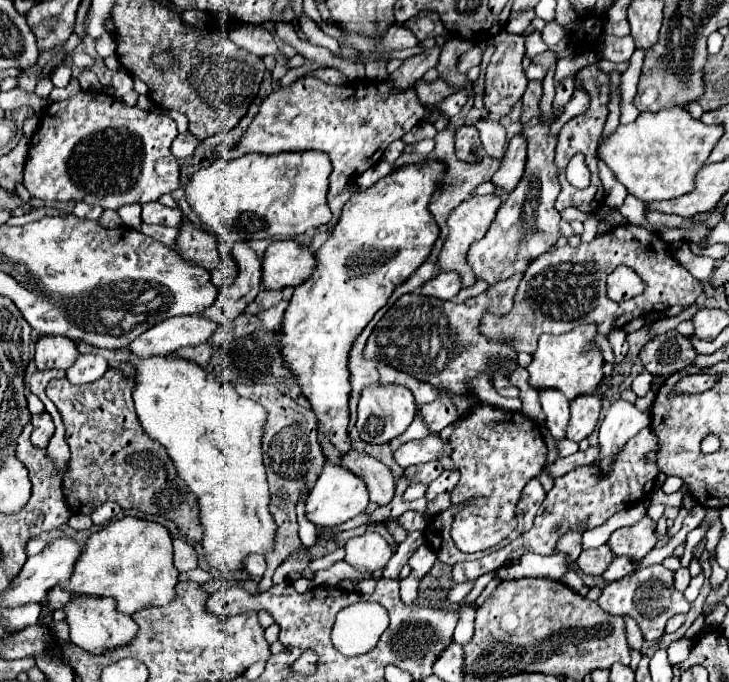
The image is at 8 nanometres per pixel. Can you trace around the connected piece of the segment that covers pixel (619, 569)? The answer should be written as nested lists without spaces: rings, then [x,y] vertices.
[[[620,556],[620,558],[614,558],[614,560],[610,562],[610,566],[608,566],[606,572],[602,574],[602,578],[604,578],[606,582],[614,582],[614,580],[620,580],[620,578],[628,576],[632,570],[634,570],[634,564],[630,564],[630,560],[626,560],[624,556]]]

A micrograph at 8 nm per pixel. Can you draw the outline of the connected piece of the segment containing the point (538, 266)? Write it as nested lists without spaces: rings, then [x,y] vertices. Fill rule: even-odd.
[[[626,224],[618,226],[616,232],[610,230],[604,236],[594,238],[588,244],[580,244],[576,248],[566,244],[534,260],[516,290],[512,312],[504,318],[490,316],[486,336],[502,336],[514,344],[516,352],[534,354],[538,336],[544,332],[564,334],[576,328],[576,324],[598,324],[590,348],[596,346],[602,352],[604,362],[612,364],[614,352],[606,340],[610,330],[622,328],[632,318],[648,312],[664,312],[674,304],[694,304],[700,294],[702,284],[678,260],[672,258],[668,244],[658,234]],[[616,266],[628,266],[642,278],[646,288],[640,296],[620,304],[614,304],[606,296],[606,276]]]

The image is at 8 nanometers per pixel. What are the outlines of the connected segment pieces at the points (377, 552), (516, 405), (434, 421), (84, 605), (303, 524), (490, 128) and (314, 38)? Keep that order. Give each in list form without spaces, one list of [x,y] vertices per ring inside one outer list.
[[[366,532],[350,538],[344,546],[344,560],[360,572],[376,572],[384,568],[392,556],[390,544],[378,532]]]
[[[478,376],[478,380],[474,384],[470,384],[472,392],[482,400],[488,402],[494,408],[500,410],[508,410],[508,412],[522,412],[522,402],[520,398],[502,398],[494,386],[490,386],[490,380],[486,380],[486,376]]]
[[[438,396],[436,402],[418,406],[416,414],[424,420],[426,428],[432,434],[434,432],[438,434],[442,428],[450,426],[452,422],[456,422],[460,418],[460,414],[456,410],[456,404],[452,402],[450,396]]]
[[[80,596],[78,600],[70,600],[64,610],[66,622],[70,626],[70,642],[94,656],[130,644],[130,640],[138,632],[138,624],[130,616],[120,614],[114,608],[114,600],[86,600],[86,596]]]
[[[302,498],[298,502],[298,506],[296,506],[296,510],[298,510],[298,524],[300,524],[300,540],[302,540],[302,544],[306,548],[312,548],[318,542],[318,534],[316,534],[316,528],[312,524],[308,524],[306,518],[304,518],[304,512],[302,512],[304,502],[306,502],[306,498]]]
[[[490,116],[476,120],[474,126],[480,132],[480,140],[482,140],[488,156],[496,156],[498,160],[502,160],[502,156],[506,154],[506,148],[508,148],[504,126],[498,120],[492,120]]]
[[[306,14],[299,19],[299,25],[304,32],[307,40],[317,46],[325,47],[329,49],[334,55],[340,57],[340,46],[338,41],[326,35],[320,27]]]

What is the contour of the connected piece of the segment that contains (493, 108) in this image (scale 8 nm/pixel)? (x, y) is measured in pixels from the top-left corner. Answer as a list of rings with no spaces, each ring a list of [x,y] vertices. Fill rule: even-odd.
[[[502,30],[496,38],[496,52],[488,64],[488,72],[486,72],[486,88],[484,88],[484,108],[490,114],[498,114],[498,116],[506,116],[510,114],[510,110],[514,108],[514,104],[522,98],[522,92],[526,90],[526,76],[524,76],[524,68],[522,68],[522,58],[526,54],[524,48],[524,38],[520,34],[510,34],[506,30]]]

